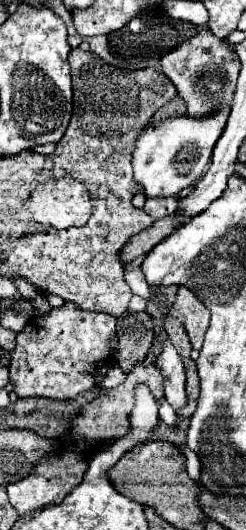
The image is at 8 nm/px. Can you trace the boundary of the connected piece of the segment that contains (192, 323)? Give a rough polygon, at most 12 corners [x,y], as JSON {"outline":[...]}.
{"outline":[[179,287],[169,317],[179,319],[201,349],[209,309]]}

